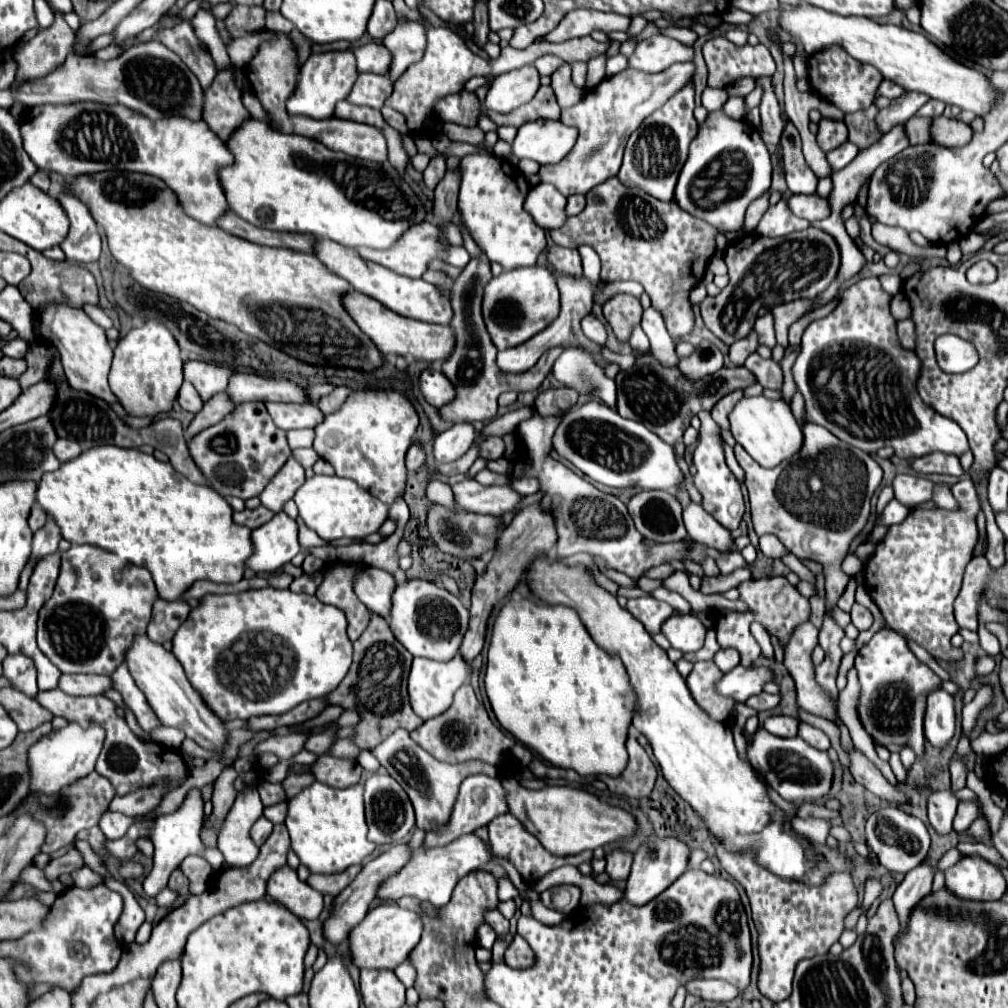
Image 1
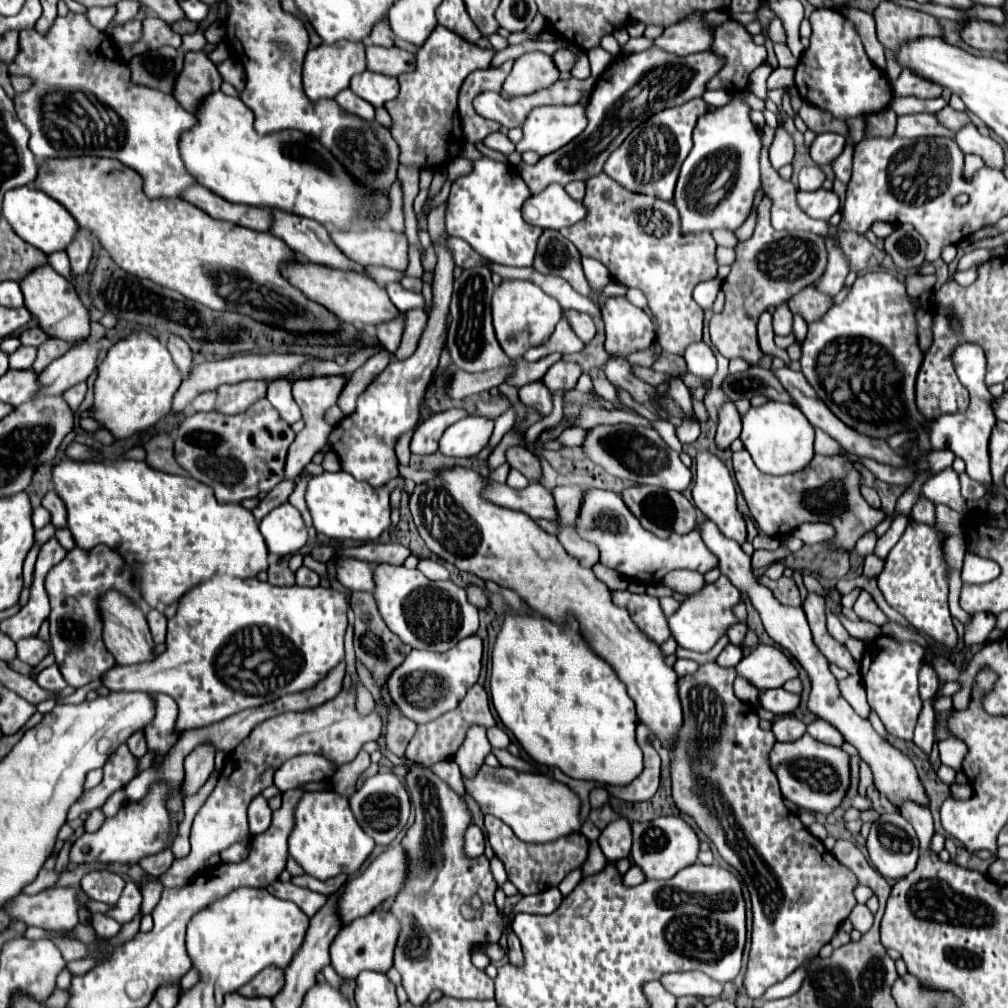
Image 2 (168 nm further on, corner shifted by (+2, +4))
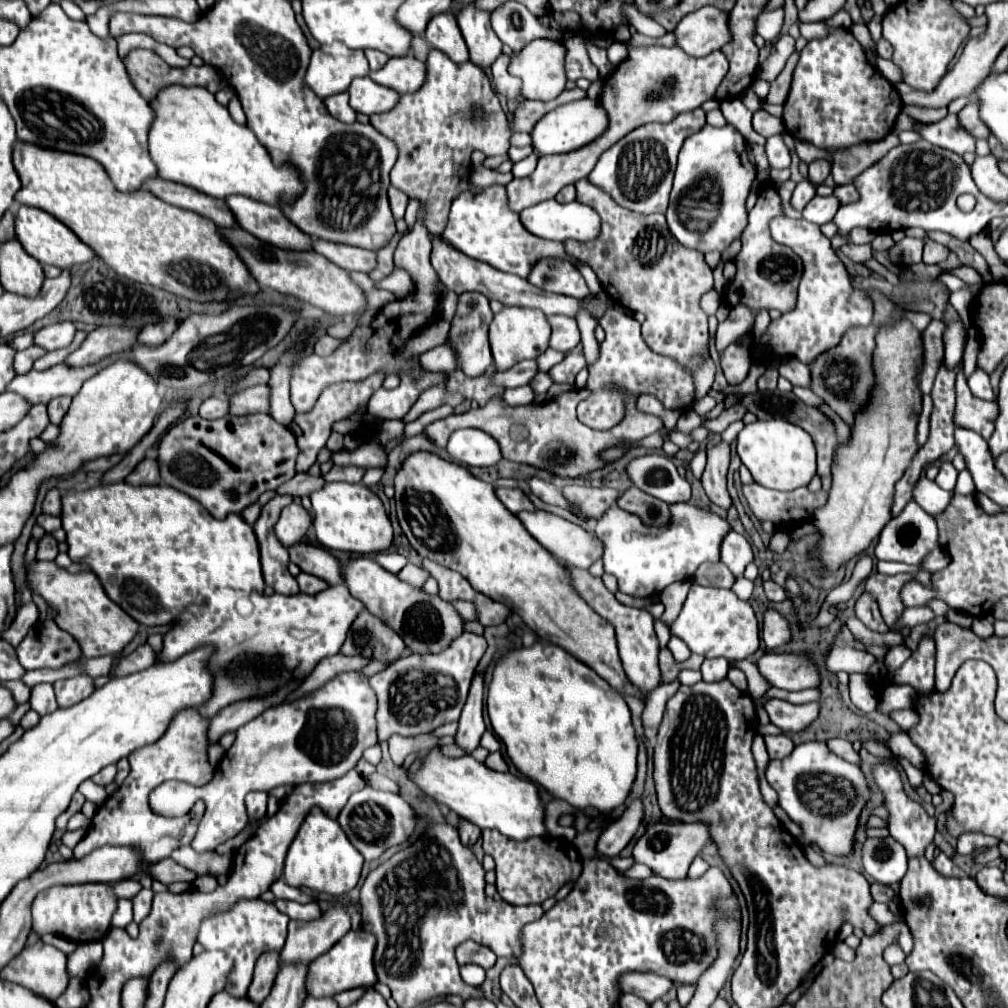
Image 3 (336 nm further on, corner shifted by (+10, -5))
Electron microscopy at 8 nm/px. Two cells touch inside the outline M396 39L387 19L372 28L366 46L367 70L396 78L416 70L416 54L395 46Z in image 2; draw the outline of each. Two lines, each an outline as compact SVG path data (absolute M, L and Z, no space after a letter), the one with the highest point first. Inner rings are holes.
M385 19L379 21L376 26L372 28L368 43L374 44L378 47L395 47L395 40L397 39L395 33L393 33L389 26L389 20Z
M367 43L367 70L398 78L416 70L416 54L397 46L387 48Z

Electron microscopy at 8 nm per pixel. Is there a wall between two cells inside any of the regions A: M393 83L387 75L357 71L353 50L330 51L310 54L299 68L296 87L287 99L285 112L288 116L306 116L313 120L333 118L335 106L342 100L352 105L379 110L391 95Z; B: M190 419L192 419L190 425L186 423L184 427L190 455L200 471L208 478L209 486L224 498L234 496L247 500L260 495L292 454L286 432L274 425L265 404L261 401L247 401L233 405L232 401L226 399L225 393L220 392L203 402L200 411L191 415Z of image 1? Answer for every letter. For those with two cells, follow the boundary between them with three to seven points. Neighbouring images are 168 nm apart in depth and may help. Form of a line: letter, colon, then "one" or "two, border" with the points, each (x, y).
A: two, border (359, 72), (347, 97), (344, 99)
B: two, border (234, 405), (221, 419), (200, 430), (187, 442)

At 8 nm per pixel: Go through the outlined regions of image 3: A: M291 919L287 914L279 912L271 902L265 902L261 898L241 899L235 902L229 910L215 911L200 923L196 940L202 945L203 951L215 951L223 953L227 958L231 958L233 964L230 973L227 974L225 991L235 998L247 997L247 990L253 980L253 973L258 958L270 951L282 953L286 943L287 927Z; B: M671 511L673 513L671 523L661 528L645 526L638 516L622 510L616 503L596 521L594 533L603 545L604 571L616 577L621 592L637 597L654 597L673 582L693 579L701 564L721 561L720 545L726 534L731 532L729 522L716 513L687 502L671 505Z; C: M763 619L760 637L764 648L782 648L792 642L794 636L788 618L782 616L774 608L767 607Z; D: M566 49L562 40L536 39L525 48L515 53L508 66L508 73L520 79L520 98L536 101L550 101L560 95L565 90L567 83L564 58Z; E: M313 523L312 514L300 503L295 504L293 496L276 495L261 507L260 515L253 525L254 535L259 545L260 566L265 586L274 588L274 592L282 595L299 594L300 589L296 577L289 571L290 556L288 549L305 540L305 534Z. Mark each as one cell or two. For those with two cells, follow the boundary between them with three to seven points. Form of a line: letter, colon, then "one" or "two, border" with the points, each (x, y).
A: one
B: one
C: one
D: one
E: two, border (292, 502), (281, 510), (273, 525), (273, 533), (287, 549)

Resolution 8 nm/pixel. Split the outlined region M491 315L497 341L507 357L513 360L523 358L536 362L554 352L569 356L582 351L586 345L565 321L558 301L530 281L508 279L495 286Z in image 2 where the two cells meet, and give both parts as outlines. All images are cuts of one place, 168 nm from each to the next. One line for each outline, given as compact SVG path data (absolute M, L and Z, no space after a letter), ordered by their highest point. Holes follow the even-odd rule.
M508 279L503 280L499 286L495 286L491 301L491 315L500 347L502 347L508 358L517 360L523 358L524 353L530 347L542 345L548 337L552 336L552 333L556 330L556 324L560 322L560 318L563 316L563 310L558 301L544 293L538 285L526 280Z
M562 316L560 322L556 324L556 330L552 333L552 336L548 337L542 345L530 347L524 353L523 360L536 362L554 352L569 356L569 354L582 351L585 345L586 343L577 337L570 324Z

